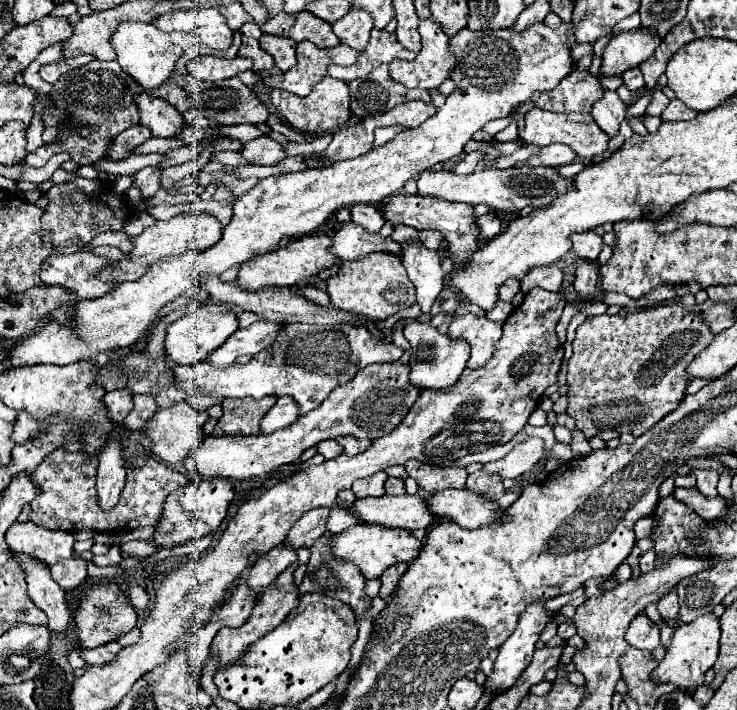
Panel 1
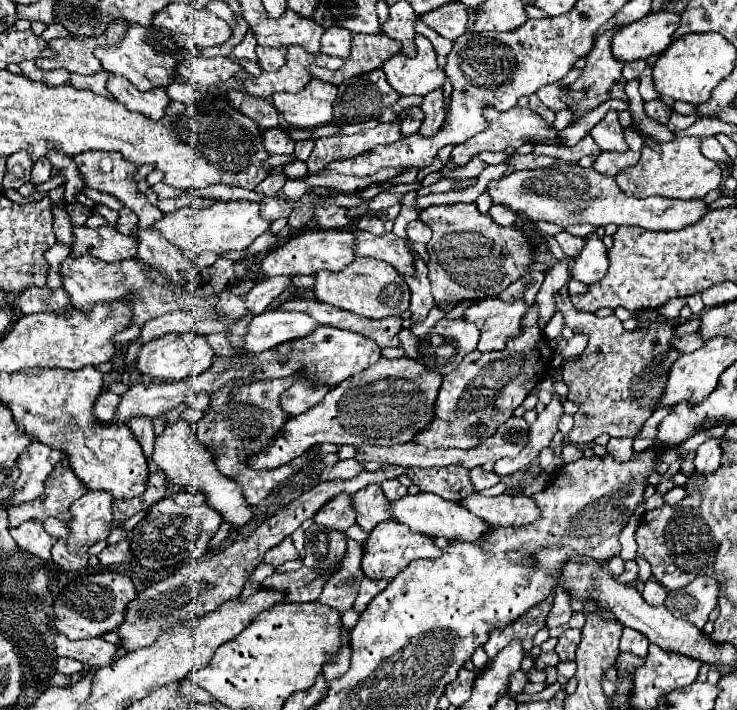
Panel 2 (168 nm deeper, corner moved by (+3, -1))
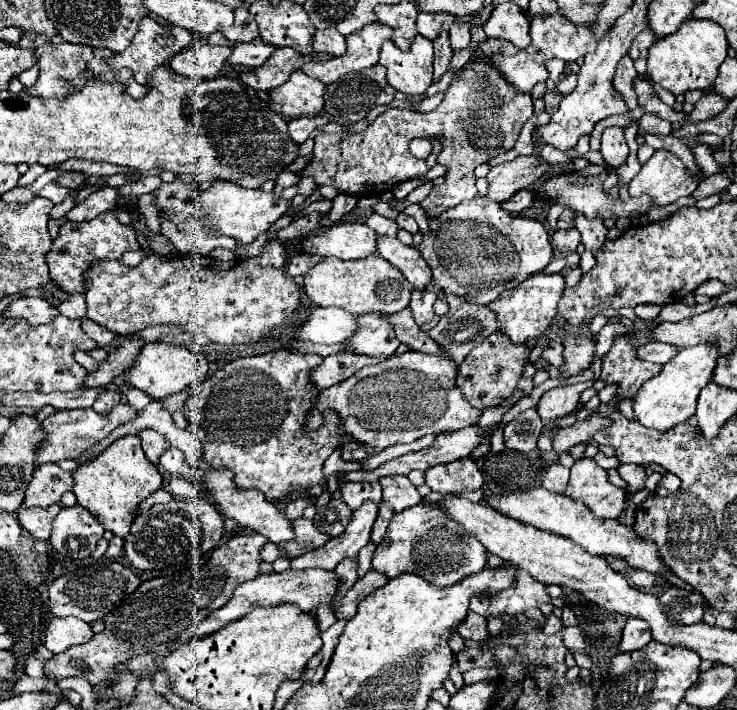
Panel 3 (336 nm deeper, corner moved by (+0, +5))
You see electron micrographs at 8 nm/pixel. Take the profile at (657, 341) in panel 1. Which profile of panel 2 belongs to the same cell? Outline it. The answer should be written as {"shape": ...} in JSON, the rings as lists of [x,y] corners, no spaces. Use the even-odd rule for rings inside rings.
{"shape":[[[554,294],[554,302],[568,328],[578,328],[582,334],[590,336],[588,348],[580,358],[564,366],[564,382],[570,388],[568,398],[580,404],[580,410],[574,414],[574,428],[568,440],[584,446],[600,434],[634,438],[646,418],[650,418],[650,406],[658,402],[666,386],[670,366],[680,356],[668,344],[674,338],[674,326],[666,326],[658,320],[648,324],[648,328],[626,332],[616,316],[598,318],[594,314],[578,312],[570,300],[560,294]]]}

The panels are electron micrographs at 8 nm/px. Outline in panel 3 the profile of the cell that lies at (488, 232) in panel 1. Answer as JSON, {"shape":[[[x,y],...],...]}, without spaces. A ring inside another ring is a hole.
{"shape":[[[519,190],[515,196],[511,196],[511,200],[505,200],[501,206],[503,206],[503,210],[507,210],[511,214],[521,214],[521,210],[531,206],[531,202],[533,202],[533,192]]]}

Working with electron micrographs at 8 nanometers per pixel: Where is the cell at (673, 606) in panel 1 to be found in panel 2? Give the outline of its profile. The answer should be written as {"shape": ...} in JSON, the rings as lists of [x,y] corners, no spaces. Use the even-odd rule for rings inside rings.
{"shape":[[[648,580],[648,582],[644,584],[642,598],[644,598],[648,604],[652,604],[652,606],[660,606],[660,604],[664,604],[664,600],[666,600],[666,590],[664,590],[664,586],[660,586],[658,582]]]}

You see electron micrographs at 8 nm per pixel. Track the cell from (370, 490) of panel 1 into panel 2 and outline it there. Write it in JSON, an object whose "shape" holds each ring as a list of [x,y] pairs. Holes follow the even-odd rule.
{"shape":[[[370,484],[364,490],[356,492],[352,496],[352,506],[356,508],[360,528],[364,528],[368,534],[374,530],[378,522],[392,518],[392,514],[388,514],[390,502],[388,498],[384,498],[384,492],[378,484]]]}

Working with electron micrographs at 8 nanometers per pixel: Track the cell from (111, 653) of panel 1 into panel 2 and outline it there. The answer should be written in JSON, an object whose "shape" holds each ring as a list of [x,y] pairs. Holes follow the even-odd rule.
{"shape":[[[56,634],[54,650],[58,656],[80,660],[86,668],[100,668],[108,666],[114,660],[116,646],[104,642],[102,638],[88,638],[88,640],[70,640],[64,634]]]}

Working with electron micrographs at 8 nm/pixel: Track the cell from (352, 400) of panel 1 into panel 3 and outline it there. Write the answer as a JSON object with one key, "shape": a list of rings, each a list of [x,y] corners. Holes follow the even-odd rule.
{"shape":[[[423,352],[393,354],[385,362],[365,366],[341,384],[319,392],[313,408],[307,412],[303,430],[319,430],[323,426],[323,412],[333,410],[349,438],[383,450],[393,444],[409,444],[425,434],[453,432],[477,424],[481,412],[463,400],[455,388],[457,364],[447,356],[433,356]]]}

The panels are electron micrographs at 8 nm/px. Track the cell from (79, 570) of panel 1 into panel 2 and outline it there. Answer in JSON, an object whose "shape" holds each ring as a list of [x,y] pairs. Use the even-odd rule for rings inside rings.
{"shape":[[[88,492],[70,506],[72,520],[66,522],[70,534],[68,538],[58,538],[52,546],[52,560],[66,570],[82,570],[88,565],[88,548],[98,540],[108,538],[112,526],[112,496],[108,492]]]}

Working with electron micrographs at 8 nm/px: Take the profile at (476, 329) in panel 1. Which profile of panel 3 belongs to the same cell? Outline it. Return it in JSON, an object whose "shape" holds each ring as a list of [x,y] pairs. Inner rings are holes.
{"shape":[[[533,274],[525,282],[517,284],[503,296],[499,296],[495,302],[487,304],[497,314],[497,332],[505,334],[511,342],[525,342],[529,338],[541,336],[553,316],[557,314],[557,304],[561,300],[561,294],[565,290],[565,280],[561,274]]]}

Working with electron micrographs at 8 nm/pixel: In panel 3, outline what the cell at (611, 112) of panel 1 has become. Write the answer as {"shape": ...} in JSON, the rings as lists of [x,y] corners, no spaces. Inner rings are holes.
{"shape":[[[613,126],[613,128],[603,130],[601,154],[603,154],[603,160],[611,166],[621,166],[627,160],[629,146],[625,142],[625,130],[623,128]]]}

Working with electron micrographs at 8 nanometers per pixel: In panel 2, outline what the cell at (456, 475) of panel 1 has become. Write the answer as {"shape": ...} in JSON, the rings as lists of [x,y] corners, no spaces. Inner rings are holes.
{"shape":[[[458,464],[444,468],[408,468],[406,474],[422,492],[432,492],[446,500],[460,502],[468,494],[474,494],[470,470]]]}

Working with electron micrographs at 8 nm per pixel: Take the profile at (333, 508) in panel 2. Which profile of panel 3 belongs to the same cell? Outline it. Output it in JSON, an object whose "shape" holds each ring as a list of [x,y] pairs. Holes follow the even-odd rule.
{"shape":[[[345,484],[341,488],[341,500],[351,508],[357,510],[361,508],[363,502],[371,500],[375,504],[379,504],[381,498],[381,488],[379,484]]]}

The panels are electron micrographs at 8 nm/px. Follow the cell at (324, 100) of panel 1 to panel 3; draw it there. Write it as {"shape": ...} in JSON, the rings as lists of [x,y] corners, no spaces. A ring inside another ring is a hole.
{"shape":[[[295,70],[291,78],[269,92],[271,110],[289,118],[315,116],[323,110],[323,96],[327,86],[309,78],[303,70]]]}

